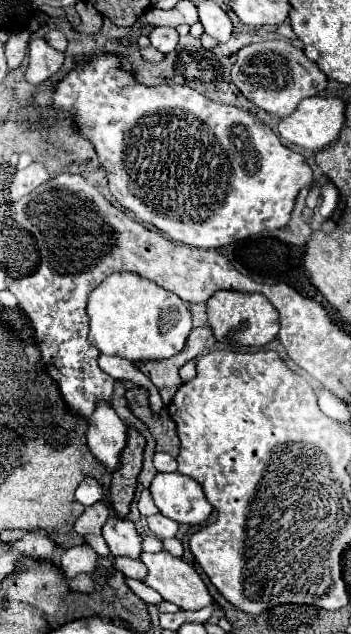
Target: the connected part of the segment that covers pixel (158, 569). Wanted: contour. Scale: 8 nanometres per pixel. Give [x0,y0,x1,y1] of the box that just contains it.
[141,552,213,610]

